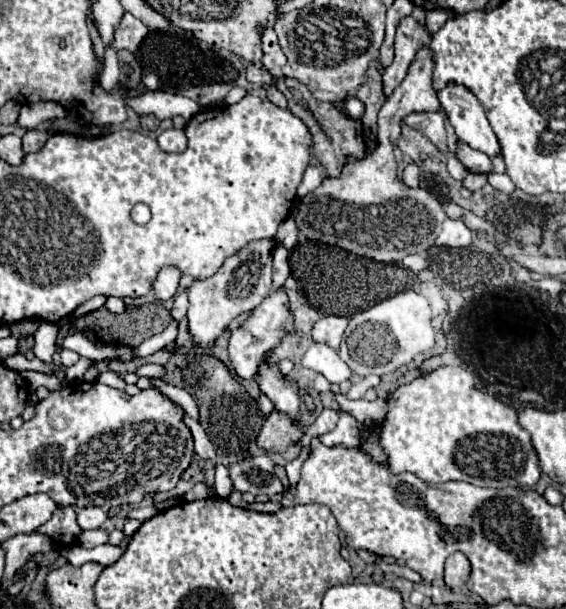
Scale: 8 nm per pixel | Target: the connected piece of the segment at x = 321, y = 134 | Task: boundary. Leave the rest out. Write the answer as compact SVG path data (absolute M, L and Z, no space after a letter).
M270 75L270 81L274 87L278 87L280 93L284 93L284 97L288 99L288 109L304 121L304 125L310 129L312 133L312 151L316 155L316 159L322 163L322 167L326 169L326 173L330 177L338 177L342 171L342 165L348 163L348 157L354 159L362 159L364 157L364 133L362 133L362 125L348 117L344 111L340 111L338 107L334 107L332 103L322 103L318 99L312 97L312 93L306 89L306 85L302 85L300 81L294 81L292 77L284 77L284 75Z

